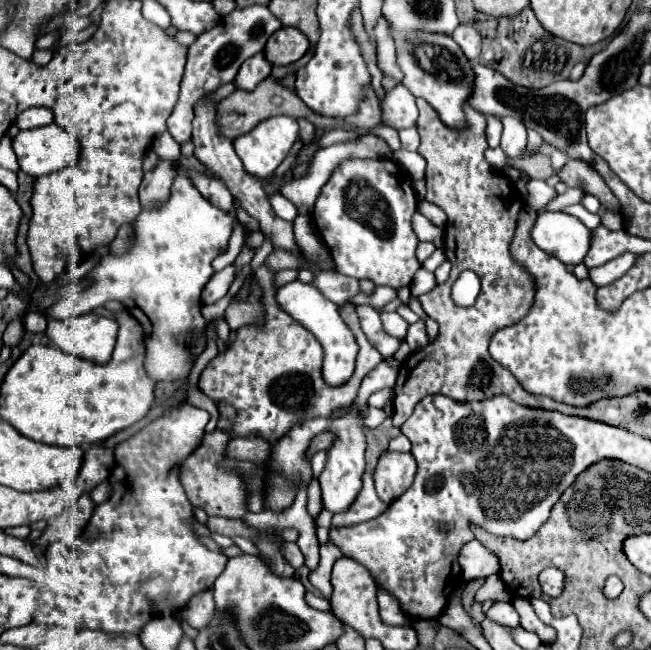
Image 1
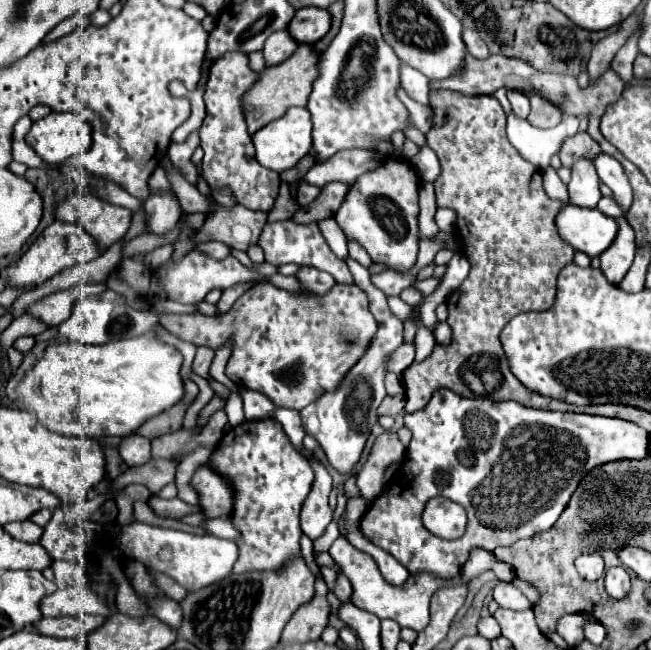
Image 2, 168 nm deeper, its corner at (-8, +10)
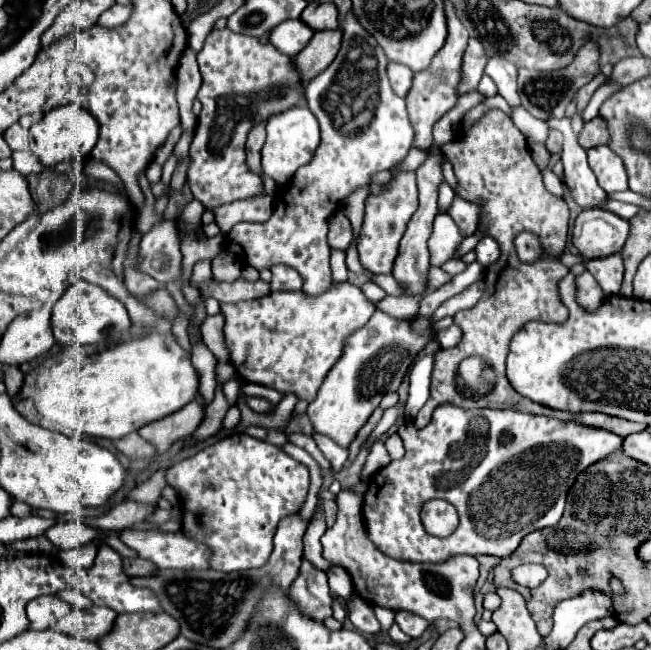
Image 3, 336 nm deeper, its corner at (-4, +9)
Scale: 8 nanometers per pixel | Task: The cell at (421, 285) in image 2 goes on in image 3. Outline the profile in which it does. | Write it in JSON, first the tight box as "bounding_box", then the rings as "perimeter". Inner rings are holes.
{"bounding_box":[441,259,467,276],"perimeter":[[[451,259],[441,266],[441,268],[450,276],[463,272],[467,265],[461,259]]]}

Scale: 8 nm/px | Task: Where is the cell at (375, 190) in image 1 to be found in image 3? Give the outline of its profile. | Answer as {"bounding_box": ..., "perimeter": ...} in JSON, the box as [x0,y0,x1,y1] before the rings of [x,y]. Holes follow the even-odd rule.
{"bounding_box":[358,172,418,274],"perimeter":[[[402,172],[396,180],[392,180],[384,194],[366,198],[366,214],[362,232],[358,238],[358,254],[362,266],[372,274],[390,274],[394,260],[398,256],[398,244],[400,238],[406,232],[406,224],[412,218],[412,214],[418,208],[418,188],[416,188],[416,174],[414,172]]]}

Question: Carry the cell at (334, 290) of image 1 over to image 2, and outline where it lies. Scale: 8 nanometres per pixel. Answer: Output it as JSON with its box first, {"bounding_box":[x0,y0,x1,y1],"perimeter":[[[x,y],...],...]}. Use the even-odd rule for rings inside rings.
{"bounding_box":[296,267,336,295],"perimeter":[[[302,267],[296,277],[300,279],[300,283],[306,289],[310,289],[312,293],[318,293],[318,295],[328,293],[336,285],[336,281],[334,281],[334,277],[330,273],[324,273],[324,271],[312,269],[312,267]]]}

